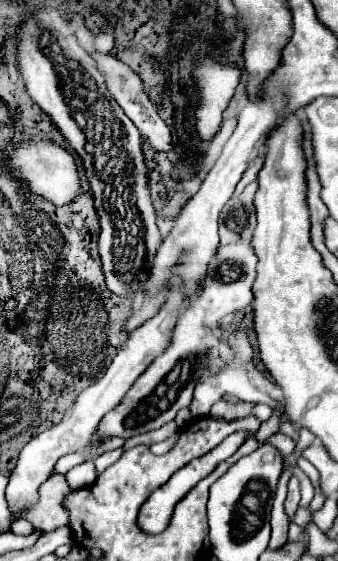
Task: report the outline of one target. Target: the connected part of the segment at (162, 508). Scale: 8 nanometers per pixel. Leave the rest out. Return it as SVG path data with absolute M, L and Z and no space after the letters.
M237 431L237 433L233 433L233 435L229 435L221 445L217 445L213 451L209 451L207 455L203 455L203 457L199 457L199 459L193 459L189 465L185 465L183 469L179 469L163 487L159 487L157 491L153 491L151 493L151 497L149 497L149 501L145 501L143 503L143 507L141 507L141 513L139 513L139 527L145 531L145 533L161 533L161 531L165 531L165 527L169 525L169 519L171 519L171 515L173 515L173 509L175 509L175 505L177 505L177 501L179 499L183 499L185 497L185 493L189 493L189 489L191 487L195 487L203 477L207 477L215 467L217 467L217 463L219 461L225 461L227 457L231 457L233 453L235 453L235 449L247 439L249 435L247 433L243 433L243 431Z

